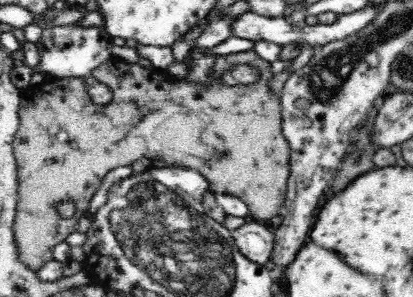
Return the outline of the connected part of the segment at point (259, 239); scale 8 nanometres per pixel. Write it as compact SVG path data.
M248 219L240 227L233 229L231 234L236 247L248 260L264 266L270 259L275 240L275 232L266 222Z

